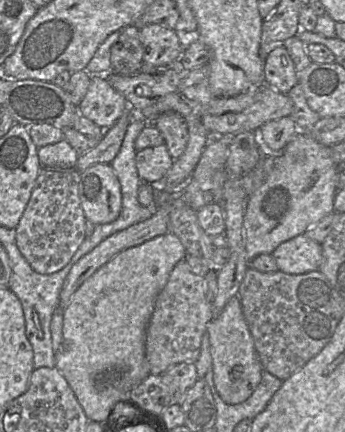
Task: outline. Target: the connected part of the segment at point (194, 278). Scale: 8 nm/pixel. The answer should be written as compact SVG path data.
M186 259L180 260L172 269L166 285L155 301L146 329L145 358L142 366L108 368L96 375L96 388L102 390L113 387L121 392L131 392L150 374L162 374L182 362L195 364L200 355L203 336L212 319L213 300L209 299L205 275L193 273Z

